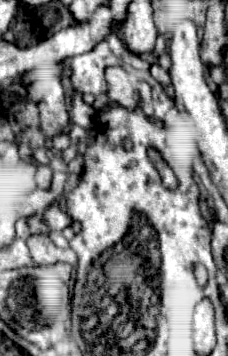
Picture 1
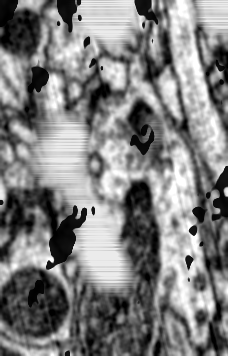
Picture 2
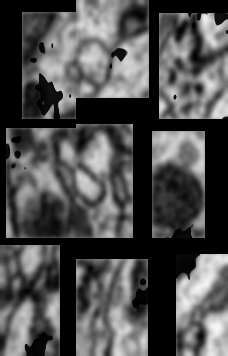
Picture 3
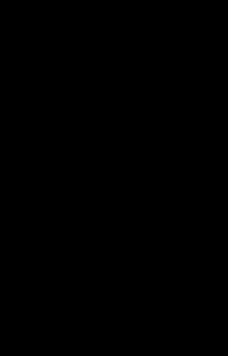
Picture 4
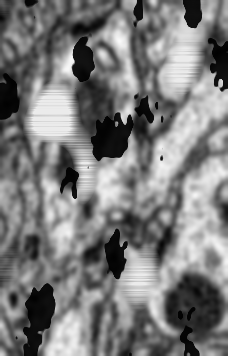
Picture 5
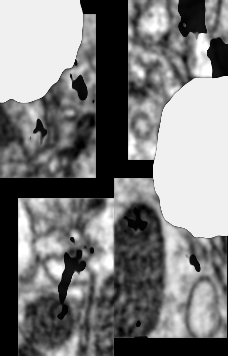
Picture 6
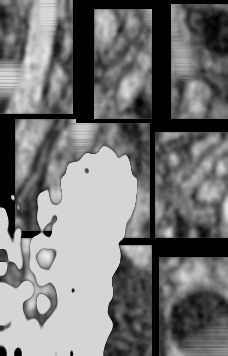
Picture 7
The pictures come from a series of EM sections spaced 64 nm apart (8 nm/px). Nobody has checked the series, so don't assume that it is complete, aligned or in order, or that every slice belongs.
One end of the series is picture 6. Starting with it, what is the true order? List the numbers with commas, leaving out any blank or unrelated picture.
6, 1, 7, 2, 3, 5

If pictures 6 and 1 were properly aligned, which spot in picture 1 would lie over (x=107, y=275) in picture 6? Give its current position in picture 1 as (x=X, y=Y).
(x=90, y=255)

